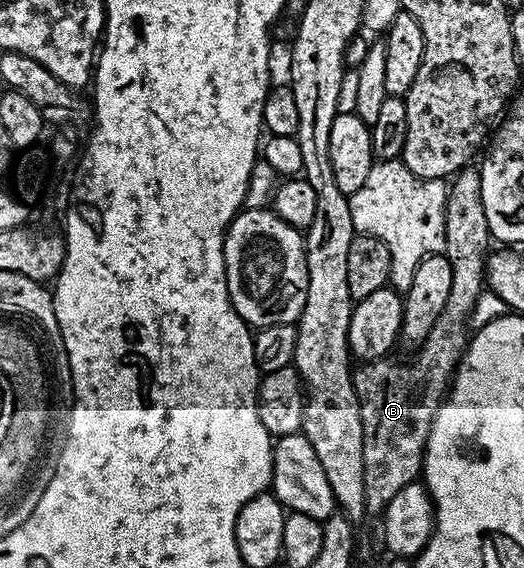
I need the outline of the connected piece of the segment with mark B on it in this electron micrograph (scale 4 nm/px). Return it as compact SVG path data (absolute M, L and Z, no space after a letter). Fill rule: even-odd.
M467 165L451 176L448 183L448 200L444 202L444 236L446 245L443 254L447 255L452 270L452 288L446 301L446 309L434 321L434 327L426 337L426 341L419 344L412 364L395 363L392 357L364 361L355 368L352 384L358 393L360 402L360 416L362 417L362 461L365 469L365 505L369 516L383 516L384 507L406 485L417 482L421 478L424 465L424 446L432 428L434 417L438 413L441 403L444 402L460 363L460 356L464 354L466 334L464 323L469 322L470 316L476 310L482 292L486 287L486 256L489 254L490 232L486 221L486 209L482 205L482 181L480 168L476 165Z

